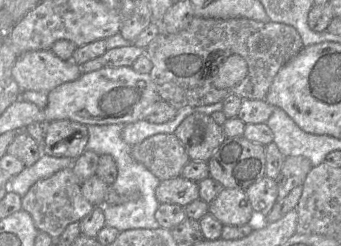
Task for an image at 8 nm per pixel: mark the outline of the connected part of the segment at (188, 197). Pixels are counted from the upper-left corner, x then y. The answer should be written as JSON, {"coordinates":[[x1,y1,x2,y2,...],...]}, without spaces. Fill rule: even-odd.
{"coordinates":[[178,176,161,181,155,190,155,196,160,204,178,204,185,207,199,199,199,185]]}

